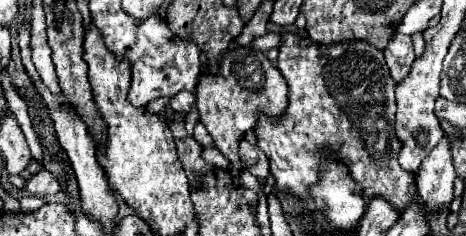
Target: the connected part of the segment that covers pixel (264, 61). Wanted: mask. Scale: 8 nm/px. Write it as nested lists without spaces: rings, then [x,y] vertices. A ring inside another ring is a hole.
[[[236,48],[224,54],[218,74],[204,72],[200,76],[200,82],[196,86],[196,98],[198,98],[196,108],[200,112],[200,122],[208,128],[214,146],[230,162],[228,172],[234,184],[240,188],[242,184],[238,178],[240,178],[242,162],[238,156],[238,144],[244,140],[248,130],[256,128],[258,116],[268,116],[268,118],[284,116],[284,110],[288,108],[286,80],[264,54],[254,54],[252,50],[240,54],[240,48]]]

